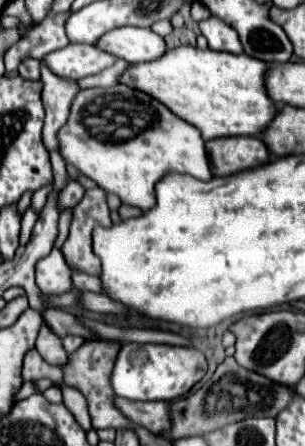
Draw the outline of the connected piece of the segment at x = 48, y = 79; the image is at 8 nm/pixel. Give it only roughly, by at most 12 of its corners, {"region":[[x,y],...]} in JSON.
{"region":[[41,63],[47,151],[59,151],[79,93],[77,81],[59,79]]}

